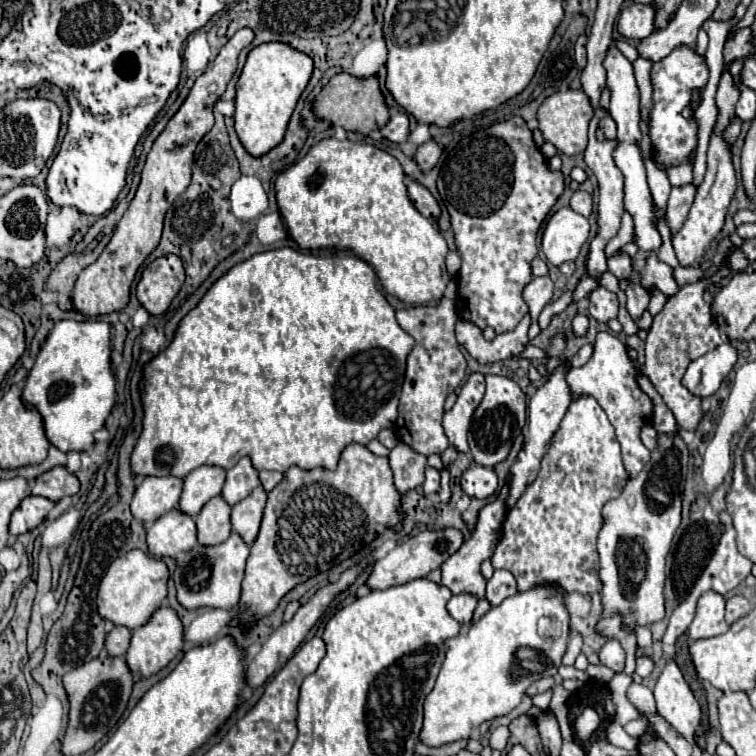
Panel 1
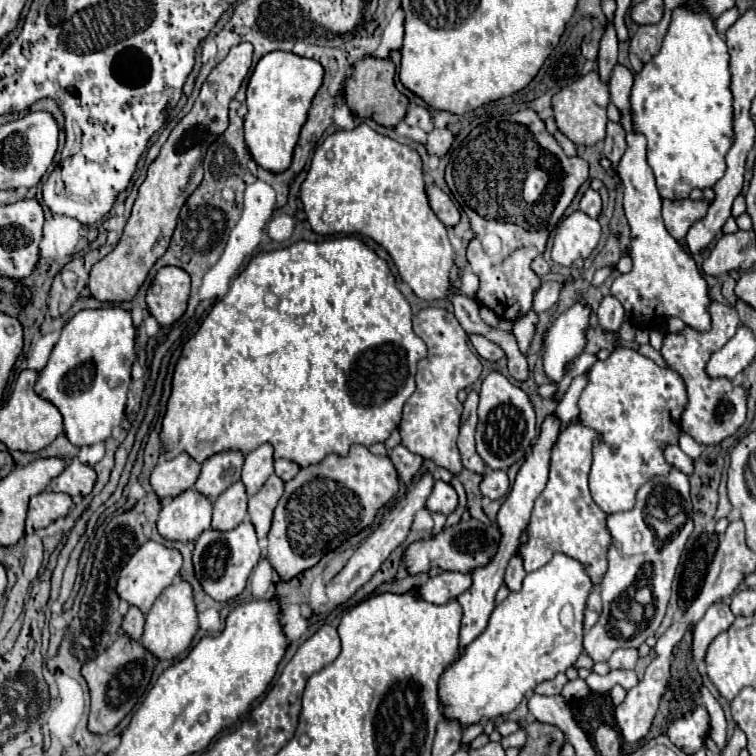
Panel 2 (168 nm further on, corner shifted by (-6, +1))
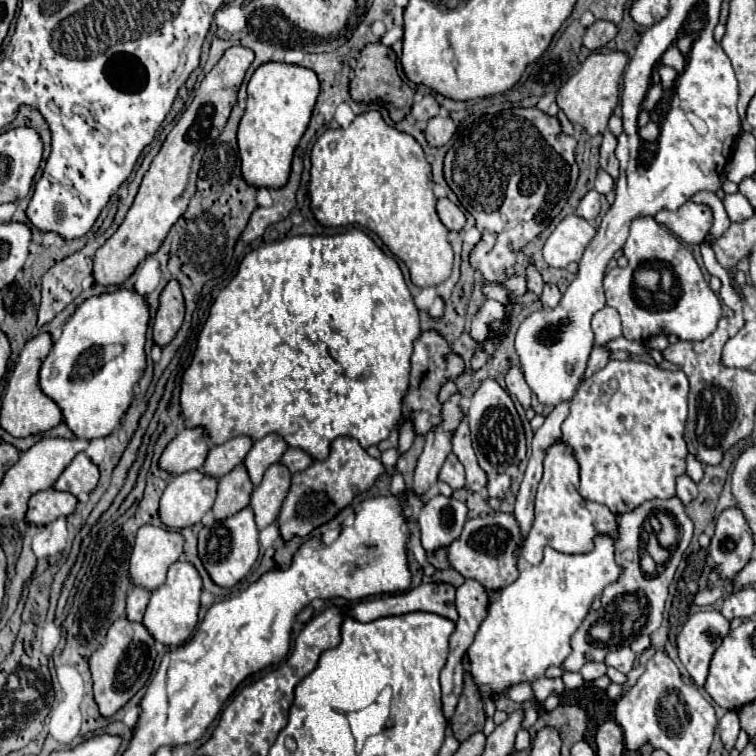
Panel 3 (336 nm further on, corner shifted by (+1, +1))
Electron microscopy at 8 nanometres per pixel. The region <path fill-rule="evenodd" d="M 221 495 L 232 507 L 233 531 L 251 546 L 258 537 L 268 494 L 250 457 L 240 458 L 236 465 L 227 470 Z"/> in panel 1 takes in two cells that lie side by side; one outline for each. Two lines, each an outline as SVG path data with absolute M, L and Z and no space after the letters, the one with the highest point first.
M244 456L227 470L221 495L231 507L249 496L258 485L261 485L259 470L254 468L250 457Z
M258 485L249 496L231 506L233 531L239 534L248 546L251 546L258 537L267 499L266 490L262 485Z

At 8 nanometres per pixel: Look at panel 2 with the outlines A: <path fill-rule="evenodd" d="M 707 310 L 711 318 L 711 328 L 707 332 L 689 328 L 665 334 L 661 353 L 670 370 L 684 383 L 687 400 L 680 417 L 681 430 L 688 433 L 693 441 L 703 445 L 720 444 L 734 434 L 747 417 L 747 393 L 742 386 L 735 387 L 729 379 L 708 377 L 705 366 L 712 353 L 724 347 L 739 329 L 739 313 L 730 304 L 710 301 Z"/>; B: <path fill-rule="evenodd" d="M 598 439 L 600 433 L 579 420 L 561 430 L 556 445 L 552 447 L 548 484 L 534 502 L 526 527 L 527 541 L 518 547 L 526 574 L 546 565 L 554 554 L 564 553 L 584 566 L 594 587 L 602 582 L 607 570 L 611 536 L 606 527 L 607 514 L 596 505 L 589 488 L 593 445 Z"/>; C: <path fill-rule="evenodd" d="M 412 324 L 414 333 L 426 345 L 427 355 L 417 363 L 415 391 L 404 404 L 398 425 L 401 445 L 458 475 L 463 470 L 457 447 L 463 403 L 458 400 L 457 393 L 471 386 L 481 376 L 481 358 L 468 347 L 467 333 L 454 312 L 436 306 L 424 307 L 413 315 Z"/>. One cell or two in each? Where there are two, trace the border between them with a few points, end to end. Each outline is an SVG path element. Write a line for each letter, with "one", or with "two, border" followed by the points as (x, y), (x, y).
A: one
B: one
C: one

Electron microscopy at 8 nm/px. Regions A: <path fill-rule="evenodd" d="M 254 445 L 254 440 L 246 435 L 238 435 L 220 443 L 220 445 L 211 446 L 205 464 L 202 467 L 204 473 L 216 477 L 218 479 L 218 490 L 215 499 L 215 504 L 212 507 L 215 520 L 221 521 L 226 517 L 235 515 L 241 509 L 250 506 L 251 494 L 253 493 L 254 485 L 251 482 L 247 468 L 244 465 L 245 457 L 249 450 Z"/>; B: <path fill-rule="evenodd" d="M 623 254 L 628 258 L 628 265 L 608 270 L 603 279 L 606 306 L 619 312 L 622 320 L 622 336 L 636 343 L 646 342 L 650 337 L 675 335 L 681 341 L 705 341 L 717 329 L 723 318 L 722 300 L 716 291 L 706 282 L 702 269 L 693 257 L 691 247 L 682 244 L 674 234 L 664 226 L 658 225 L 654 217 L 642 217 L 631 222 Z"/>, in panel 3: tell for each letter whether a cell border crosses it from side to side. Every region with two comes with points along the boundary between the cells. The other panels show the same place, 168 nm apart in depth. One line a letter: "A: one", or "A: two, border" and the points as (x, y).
A: two, border (243, 463), (237, 464), (218, 480)
B: one

